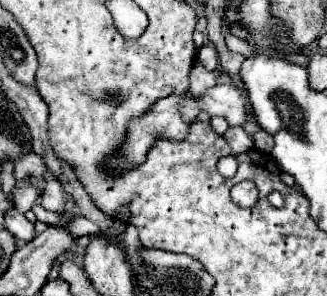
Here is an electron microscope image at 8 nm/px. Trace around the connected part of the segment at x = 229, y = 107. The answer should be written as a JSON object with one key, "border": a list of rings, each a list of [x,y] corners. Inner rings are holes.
{"border":[[[218,84],[204,92],[200,98],[188,98],[182,104],[182,116],[188,122],[194,122],[198,112],[204,110],[210,116],[222,116],[230,126],[244,126],[246,124],[246,94],[244,90],[232,84]]]}

